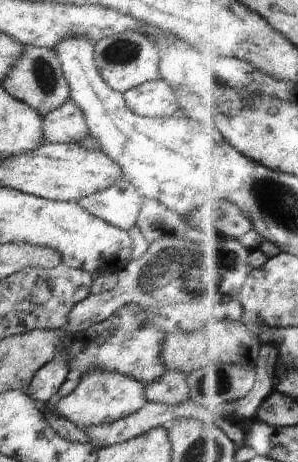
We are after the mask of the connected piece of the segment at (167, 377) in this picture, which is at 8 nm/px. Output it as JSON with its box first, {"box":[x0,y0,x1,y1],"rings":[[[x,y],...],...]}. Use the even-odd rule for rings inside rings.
{"box":[144,371,191,406],"rings":[[[165,371],[157,381],[144,386],[147,402],[171,406],[191,401],[187,377],[181,372]]]}

